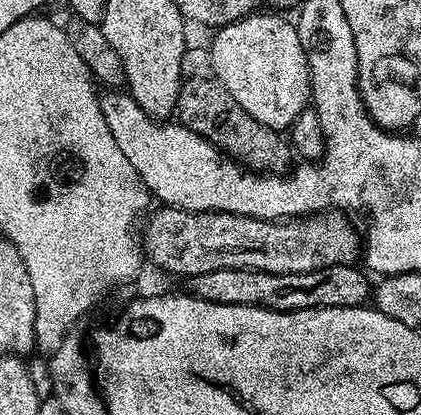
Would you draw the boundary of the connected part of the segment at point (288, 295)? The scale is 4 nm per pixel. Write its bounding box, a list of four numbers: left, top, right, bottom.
[189,265,372,310]

